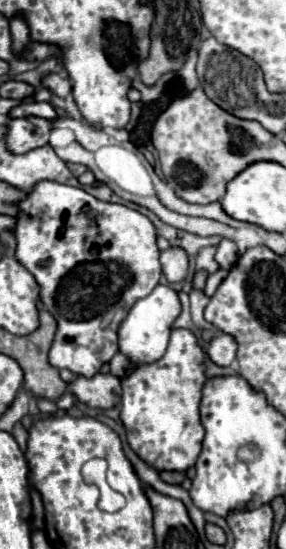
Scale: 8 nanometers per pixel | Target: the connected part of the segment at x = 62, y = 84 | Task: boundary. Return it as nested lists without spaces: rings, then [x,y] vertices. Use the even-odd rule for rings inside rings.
[[[58,73],[46,75],[44,81],[42,81],[42,85],[44,85],[46,89],[50,89],[52,93],[56,93],[58,97],[62,97],[62,99],[70,97],[70,93],[72,93],[72,83],[70,83],[70,79],[68,79],[68,77],[62,77],[62,75],[58,75]]]

